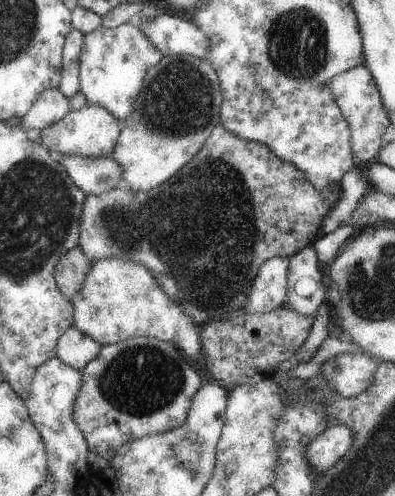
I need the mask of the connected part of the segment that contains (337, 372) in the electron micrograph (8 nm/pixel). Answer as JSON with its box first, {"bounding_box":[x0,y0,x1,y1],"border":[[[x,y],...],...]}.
{"bounding_box":[320,353,378,398],"border":[[[365,353],[337,354],[326,360],[320,369],[336,394],[351,398],[361,394],[373,382],[378,365]]]}

